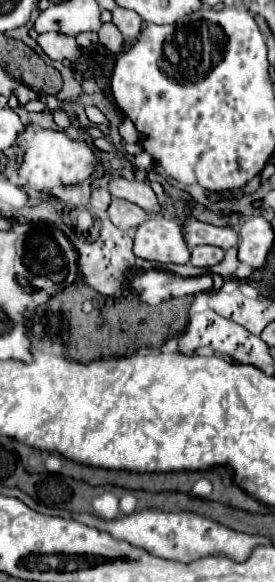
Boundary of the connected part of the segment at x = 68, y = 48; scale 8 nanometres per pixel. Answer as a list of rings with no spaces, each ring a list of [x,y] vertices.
[[[60,32],[38,34],[36,42],[44,50],[44,54],[52,60],[66,60],[66,58],[72,58],[78,52],[76,40],[72,36],[60,34]]]

